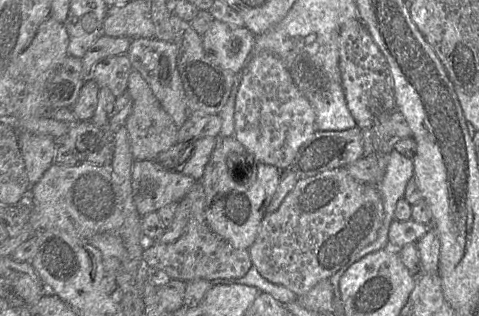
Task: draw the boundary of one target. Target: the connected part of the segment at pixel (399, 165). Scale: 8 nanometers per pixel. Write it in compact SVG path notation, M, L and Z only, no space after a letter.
M393 148L388 157L384 176L381 182L376 185L383 202L384 216L382 225L375 240L350 257L348 260L350 265L367 254L389 245L388 230L390 223L394 219L396 203L400 198L404 197L407 182L413 176L413 169L413 160Z

